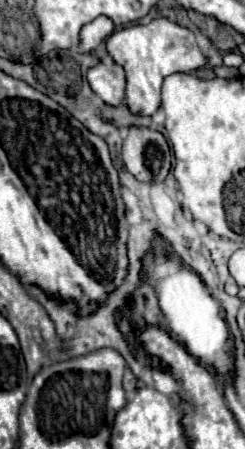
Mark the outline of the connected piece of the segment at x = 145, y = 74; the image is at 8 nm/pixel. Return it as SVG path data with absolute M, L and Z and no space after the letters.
M158 17L152 19L148 25L132 25L120 31L114 31L108 37L108 53L116 63L120 63L126 71L126 105L130 107L132 113L138 115L154 115L156 109L160 107L160 87L162 79L172 73L190 73L208 63L204 53L200 51L196 43L196 35L180 27L178 23Z

